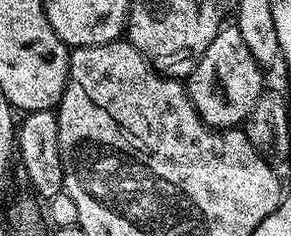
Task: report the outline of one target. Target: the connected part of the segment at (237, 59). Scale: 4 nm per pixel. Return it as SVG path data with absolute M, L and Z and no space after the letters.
M226 25L218 36L208 45L204 57L192 69L184 86L192 105L203 121L215 129L234 129L245 124L252 113L252 105L261 97L264 68L258 64L256 57L244 45L244 37L240 37L237 26Z

